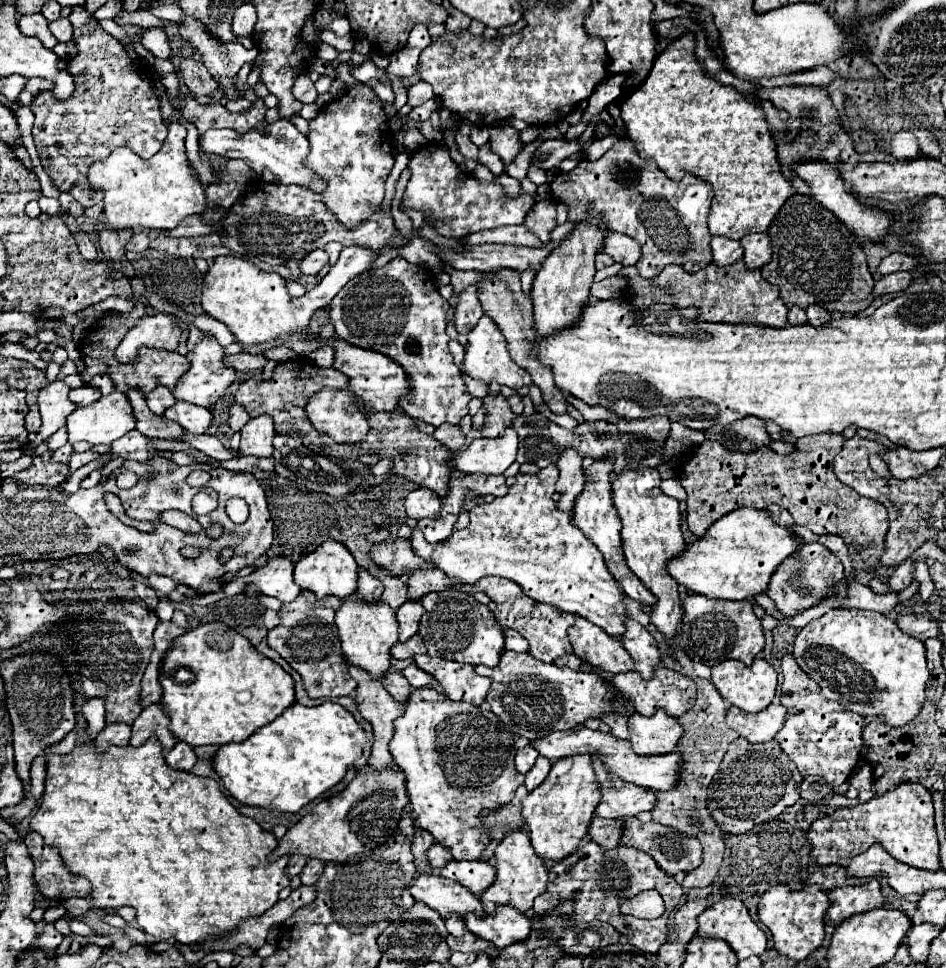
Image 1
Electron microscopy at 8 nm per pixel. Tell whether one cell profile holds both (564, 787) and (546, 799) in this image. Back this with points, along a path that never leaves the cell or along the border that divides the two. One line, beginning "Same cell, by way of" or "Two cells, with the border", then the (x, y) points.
Same cell, by way of (557, 793)

